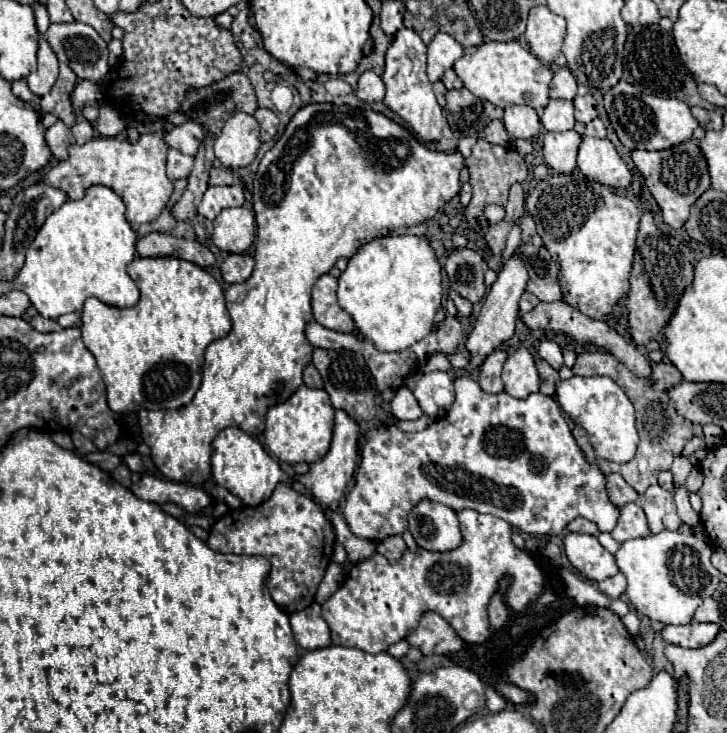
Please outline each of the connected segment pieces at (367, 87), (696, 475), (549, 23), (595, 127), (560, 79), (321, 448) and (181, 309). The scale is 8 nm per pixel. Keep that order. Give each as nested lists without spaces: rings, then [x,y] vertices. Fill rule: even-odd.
[[[365,71],[365,73],[359,77],[357,97],[363,99],[365,103],[383,101],[383,97],[385,97],[385,83],[383,83],[381,75],[377,75],[375,71]]]
[[[693,467],[689,477],[687,477],[687,489],[691,493],[697,493],[701,489],[701,485],[703,485],[703,475],[701,475],[701,471],[697,467]]]
[[[545,5],[533,7],[533,11],[529,11],[525,37],[529,41],[531,53],[539,61],[547,65],[553,63],[553,59],[561,53],[563,35],[565,35],[565,19],[561,15],[553,13]]]
[[[597,117],[597,119],[593,119],[591,123],[587,123],[585,137],[599,137],[599,139],[607,137],[607,129],[605,129],[605,125],[603,125],[603,121],[601,121],[599,117]]]
[[[561,67],[553,73],[553,81],[551,81],[551,97],[553,99],[573,99],[577,93],[577,83],[573,73],[567,67]]]
[[[299,387],[299,391],[285,403],[275,405],[267,413],[265,425],[265,445],[269,453],[273,453],[279,461],[295,465],[295,463],[319,463],[321,453],[323,457],[331,445],[331,431],[333,431],[333,405],[329,395],[323,389],[309,389]]]
[[[135,257],[129,265],[129,275],[131,279],[137,283],[139,291],[141,291],[141,299],[135,307],[127,307],[127,309],[119,309],[119,307],[111,307],[107,303],[101,303],[99,299],[91,297],[85,301],[83,305],[83,325],[81,325],[81,333],[83,333],[83,343],[85,347],[93,353],[93,357],[97,359],[97,367],[101,371],[101,377],[105,381],[107,387],[107,403],[109,409],[115,413],[131,413],[137,409],[179,409],[183,405],[187,405],[193,395],[197,393],[197,389],[201,387],[201,369],[203,369],[203,353],[207,349],[207,345],[215,339],[221,339],[229,333],[231,327],[231,319],[229,319],[229,311],[225,307],[225,297],[223,297],[223,289],[217,283],[217,279],[205,271],[203,267],[185,261],[185,259],[177,259],[177,257]]]

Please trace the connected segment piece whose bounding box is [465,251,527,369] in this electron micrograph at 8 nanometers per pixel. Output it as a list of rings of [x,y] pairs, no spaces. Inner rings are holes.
[[[515,251],[507,259],[507,263],[503,265],[497,281],[493,283],[493,287],[489,291],[489,297],[485,299],[485,303],[481,307],[477,323],[475,323],[473,331],[471,331],[471,335],[467,337],[465,347],[471,353],[471,367],[473,369],[477,369],[483,363],[485,355],[489,355],[495,347],[499,347],[503,341],[513,337],[515,319],[519,317],[519,299],[525,293],[525,285],[527,285],[527,267],[525,267],[525,261],[521,257],[521,251]]]

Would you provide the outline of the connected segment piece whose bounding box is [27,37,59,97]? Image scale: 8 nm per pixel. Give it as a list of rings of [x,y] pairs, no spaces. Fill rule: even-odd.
[[[41,37],[39,51],[37,51],[37,69],[33,73],[29,73],[29,77],[27,77],[29,89],[39,97],[47,95],[51,91],[57,75],[59,75],[57,57],[55,57],[53,49],[49,47],[49,43]]]

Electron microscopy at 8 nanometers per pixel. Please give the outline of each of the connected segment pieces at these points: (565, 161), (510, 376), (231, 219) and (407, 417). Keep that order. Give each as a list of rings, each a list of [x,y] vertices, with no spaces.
[[[563,131],[563,133],[545,133],[543,139],[543,157],[545,163],[555,173],[573,173],[577,167],[577,151],[581,145],[581,135],[577,131]]]
[[[519,347],[507,357],[501,379],[505,391],[517,399],[525,399],[531,393],[539,391],[539,373],[531,353],[525,347]]]
[[[247,207],[223,209],[213,221],[211,241],[221,251],[243,253],[255,239],[255,217]]]
[[[401,387],[401,391],[397,391],[397,395],[391,401],[391,409],[397,421],[417,421],[423,415],[417,399],[407,387]]]

